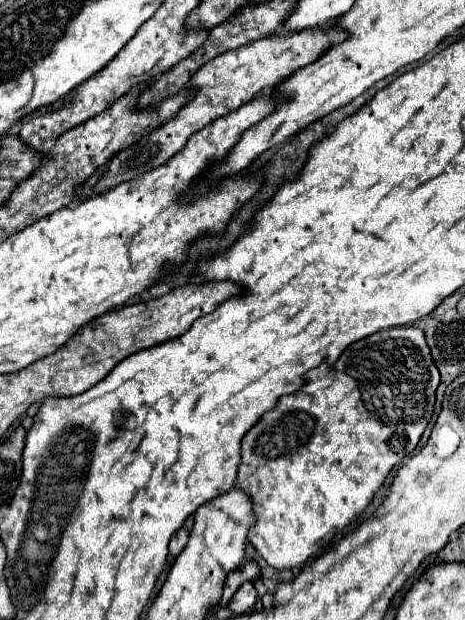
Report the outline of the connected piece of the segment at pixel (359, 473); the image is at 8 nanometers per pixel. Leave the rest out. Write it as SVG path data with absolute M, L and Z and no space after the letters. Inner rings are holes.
M404 326L404 328L380 330L368 338L362 338L362 340L350 344L348 350L342 352L338 362L326 374L312 372L312 380L310 380L310 376L306 376L306 380L308 382L296 394L282 396L278 400L276 408L266 412L260 418L260 422L242 440L242 464L238 470L236 486L240 486L244 492L248 492L252 496L254 512L258 516L258 522L250 530L248 540L250 540L250 544L254 544L258 554L268 562L268 566L272 566L276 570L286 570L286 568L294 568L294 566L302 564L304 560L308 560L314 554L314 544L330 540L338 530L348 526L356 516L360 516L366 510L366 506L374 500L376 492L382 488L390 470L396 464L400 464L418 446L418 440L422 438L422 434L428 426L428 420L432 418L432 412L434 412L434 398L436 398L436 388L440 384L440 372L434 366L430 348L426 346L426 340L424 340L424 332L414 326Z

